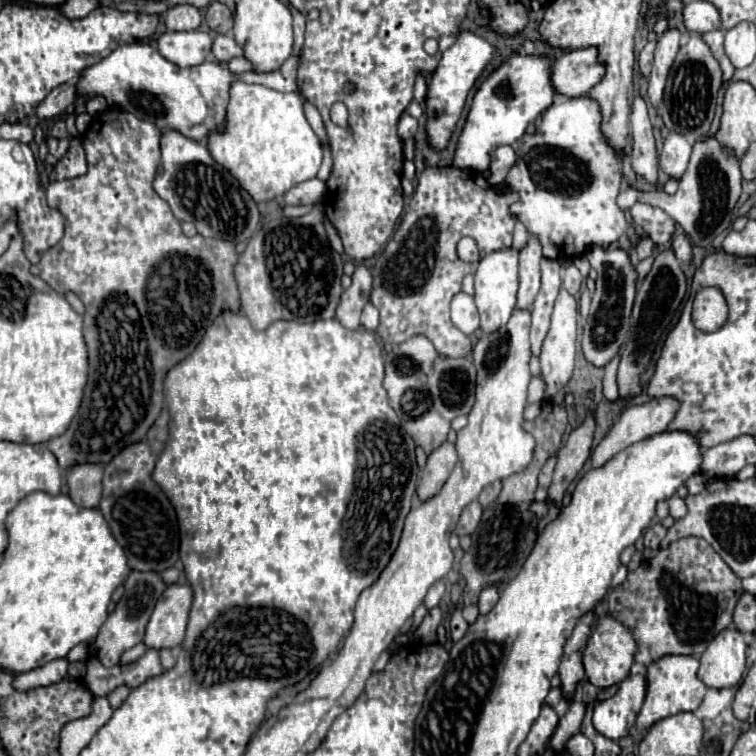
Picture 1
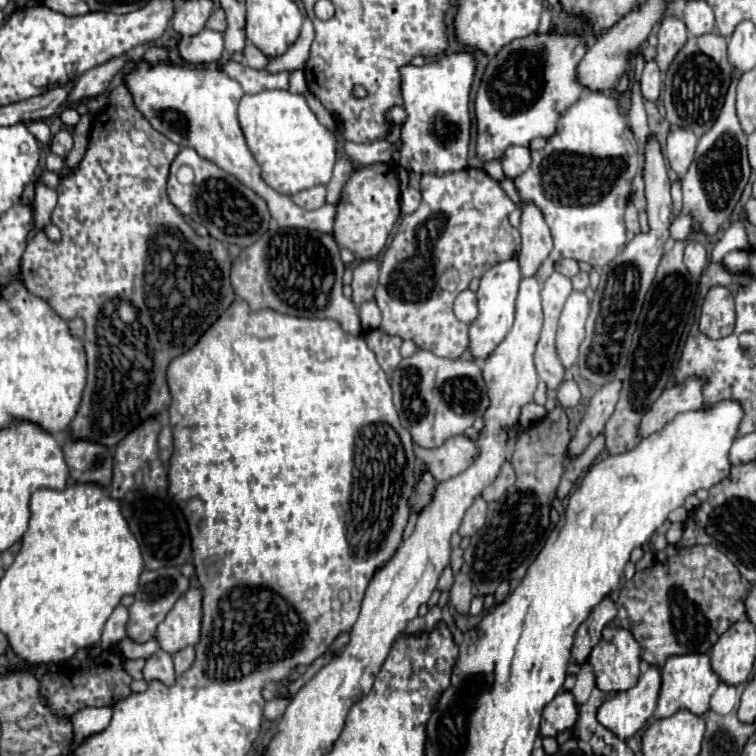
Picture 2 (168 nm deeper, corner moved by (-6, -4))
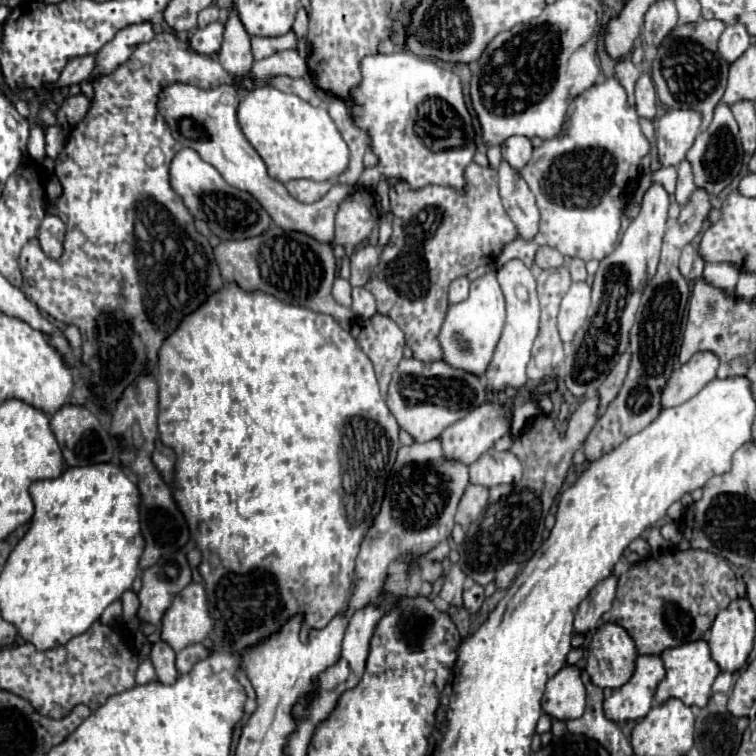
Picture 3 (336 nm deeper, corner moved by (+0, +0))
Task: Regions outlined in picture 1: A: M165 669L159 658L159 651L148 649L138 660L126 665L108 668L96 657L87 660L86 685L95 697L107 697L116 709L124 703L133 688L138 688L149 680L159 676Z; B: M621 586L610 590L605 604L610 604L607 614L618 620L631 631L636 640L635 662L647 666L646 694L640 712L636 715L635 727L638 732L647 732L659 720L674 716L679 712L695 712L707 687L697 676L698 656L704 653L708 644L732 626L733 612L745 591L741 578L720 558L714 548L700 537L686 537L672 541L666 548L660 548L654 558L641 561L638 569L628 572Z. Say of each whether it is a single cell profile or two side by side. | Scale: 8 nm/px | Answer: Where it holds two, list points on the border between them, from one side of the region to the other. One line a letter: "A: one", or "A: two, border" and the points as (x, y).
A: two, border (130, 690), (125, 685), (120, 685), (107, 696)
B: two, border (697, 656), (694, 654), (668, 654), (663, 655), (647, 666)

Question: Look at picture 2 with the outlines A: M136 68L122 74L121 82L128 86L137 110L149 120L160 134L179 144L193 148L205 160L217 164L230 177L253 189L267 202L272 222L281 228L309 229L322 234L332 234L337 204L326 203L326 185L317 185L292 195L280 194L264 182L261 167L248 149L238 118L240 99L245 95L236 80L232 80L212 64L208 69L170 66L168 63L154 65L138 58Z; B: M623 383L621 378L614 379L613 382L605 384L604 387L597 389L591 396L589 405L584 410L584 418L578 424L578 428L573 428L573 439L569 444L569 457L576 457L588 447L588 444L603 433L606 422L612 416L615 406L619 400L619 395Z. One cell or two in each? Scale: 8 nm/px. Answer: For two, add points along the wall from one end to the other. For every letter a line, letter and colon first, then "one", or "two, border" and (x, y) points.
A: two, border (292, 197), (291, 199), (298, 206), (306, 209), (316, 209), (327, 203)
B: one

